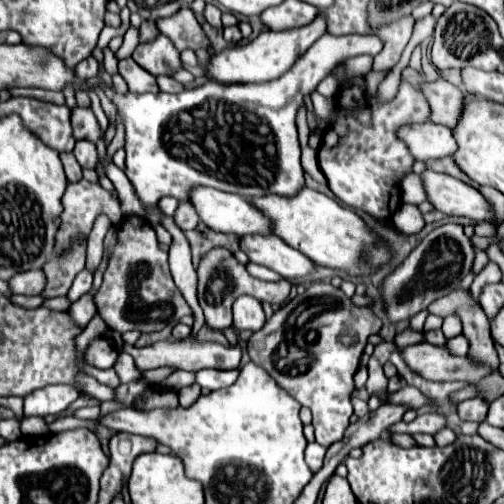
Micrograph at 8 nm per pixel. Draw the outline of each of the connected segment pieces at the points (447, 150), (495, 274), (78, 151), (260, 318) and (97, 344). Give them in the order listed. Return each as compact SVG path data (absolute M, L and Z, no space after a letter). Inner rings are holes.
M434 122L402 126L398 136L406 142L416 160L438 160L444 156L454 156L458 150L452 130Z
M488 262L488 266L474 278L474 282L472 282L472 286L470 286L470 294L472 294L472 298L478 302L480 298L480 292L482 292L482 288L486 286L486 284L492 284L492 282L500 282L500 268L494 264L494 262Z
M78 140L74 146L74 156L80 162L80 166L84 166L84 168L96 168L96 164L98 164L96 148L94 148L94 144L90 144L90 140Z
M240 296L234 302L234 328L238 332L242 332L242 330L256 332L264 326L264 322L266 322L266 318L264 318L262 304L258 300L254 300L252 296Z
M96 338L96 340L92 340L92 344L86 350L86 360L88 360L88 364L92 364L96 368L108 370L108 368L114 368L114 364L118 360L118 352L114 346L108 344L106 338Z

